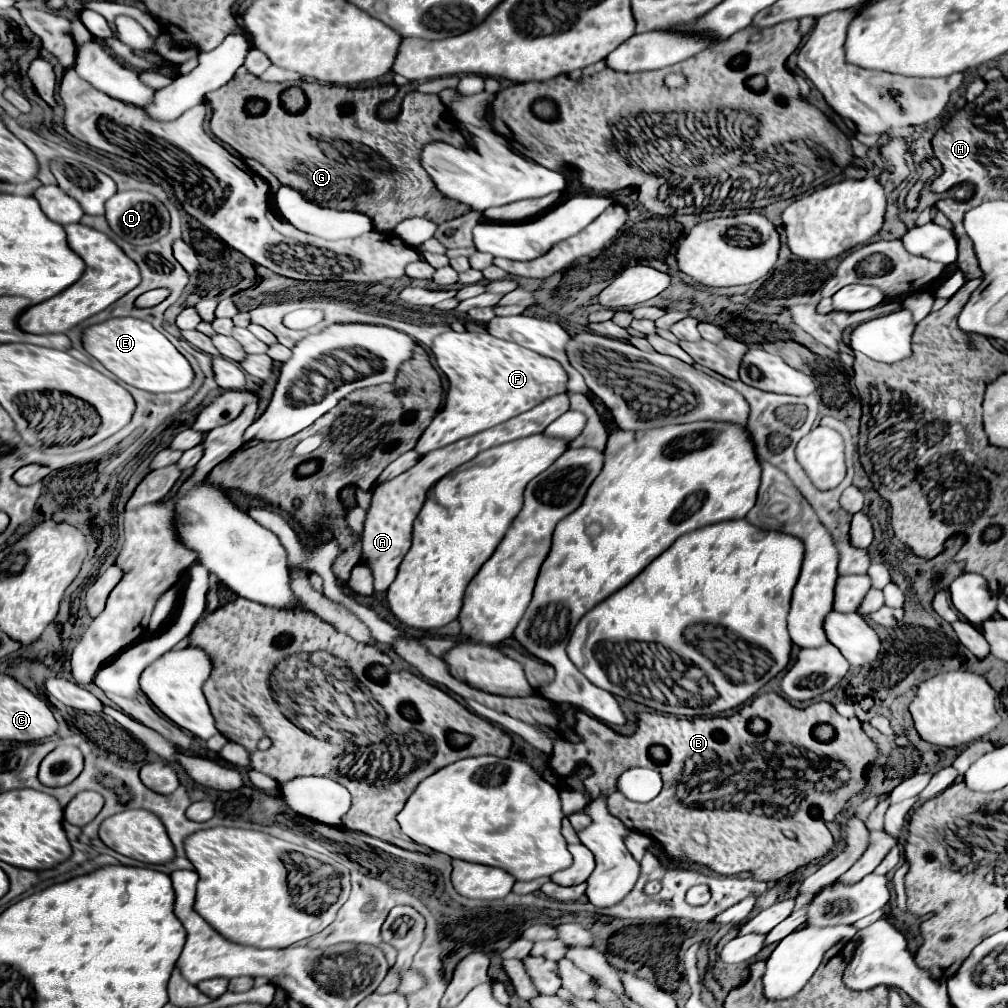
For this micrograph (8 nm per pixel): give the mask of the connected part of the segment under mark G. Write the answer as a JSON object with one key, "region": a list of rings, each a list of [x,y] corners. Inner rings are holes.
{"region":[[[244,67],[236,71],[236,75],[220,89],[206,95],[212,105],[212,125],[210,131],[232,149],[236,149],[242,157],[254,159],[262,163],[282,185],[292,187],[306,195],[308,201],[340,209],[340,211],[360,211],[372,219],[374,229],[392,231],[400,221],[408,217],[424,217],[434,221],[436,225],[456,219],[470,211],[468,205],[460,205],[460,201],[444,197],[430,175],[420,165],[420,149],[428,141],[444,139],[452,145],[466,145],[460,131],[448,123],[448,119],[436,111],[436,107],[444,107],[438,95],[426,95],[420,91],[410,91],[400,103],[400,109],[394,113],[388,109],[388,103],[396,97],[396,85],[376,85],[376,87],[340,87],[340,85],[320,85],[320,83],[302,83],[302,91],[306,95],[306,109],[302,113],[288,113],[280,101],[280,95],[290,87],[290,83],[264,83]],[[254,99],[266,103],[262,115],[250,115],[246,105]]]}

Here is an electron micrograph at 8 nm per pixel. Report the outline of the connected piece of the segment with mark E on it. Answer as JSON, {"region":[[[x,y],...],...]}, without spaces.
{"region":[[[114,317],[86,327],[82,333],[82,345],[118,379],[150,393],[182,391],[190,387],[194,379],[194,371],[186,357],[158,329],[136,317]]]}

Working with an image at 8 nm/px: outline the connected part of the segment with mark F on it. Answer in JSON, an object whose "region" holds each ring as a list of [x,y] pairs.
{"region":[[[442,333],[434,339],[432,353],[438,367],[446,373],[450,387],[442,411],[436,413],[414,447],[414,451],[420,455],[426,455],[436,447],[454,443],[460,437],[500,425],[536,407],[552,395],[566,393],[568,375],[558,361],[538,355],[512,341],[492,337],[488,333]]]}

